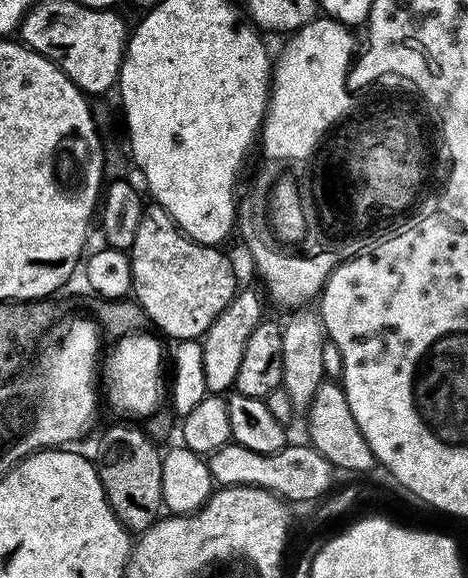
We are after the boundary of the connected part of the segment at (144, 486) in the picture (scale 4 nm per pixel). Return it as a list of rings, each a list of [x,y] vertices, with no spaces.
[[[133,423],[114,424],[98,440],[98,460],[96,467],[98,477],[102,483],[102,489],[106,495],[106,500],[110,504],[110,509],[116,514],[116,518],[131,533],[141,534],[159,519],[160,512],[157,508],[163,505],[161,494],[161,464],[163,453],[158,452],[159,445],[146,435],[141,427],[133,428]]]

